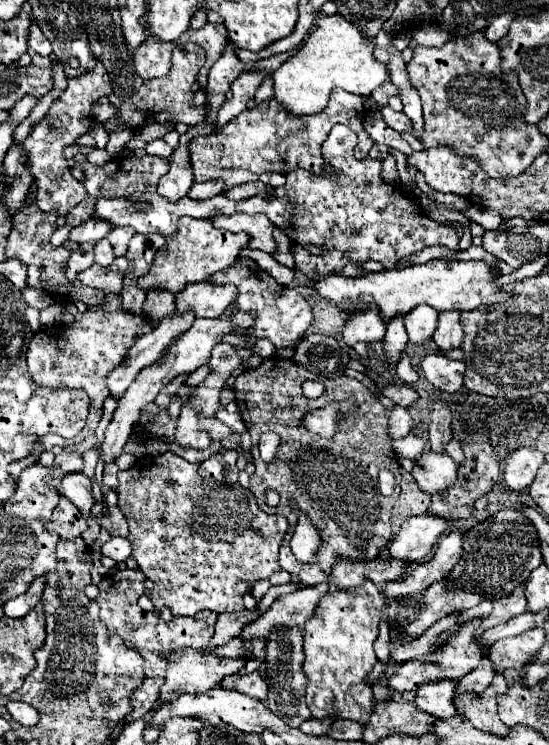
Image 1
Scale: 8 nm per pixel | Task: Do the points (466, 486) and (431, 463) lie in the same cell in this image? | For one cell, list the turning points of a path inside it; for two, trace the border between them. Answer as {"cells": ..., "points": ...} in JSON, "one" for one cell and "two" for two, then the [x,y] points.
{"cells":"two","points":[[431,495],[437,494],[438,492],[448,491],[448,488],[451,488],[452,486],[454,486],[454,484],[456,484],[458,479],[459,465]]}

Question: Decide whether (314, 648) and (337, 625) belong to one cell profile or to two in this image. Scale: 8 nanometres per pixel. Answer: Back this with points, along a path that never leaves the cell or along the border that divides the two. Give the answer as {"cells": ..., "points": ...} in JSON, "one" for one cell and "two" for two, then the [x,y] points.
{"cells":"one","points":[[323,635]]}

